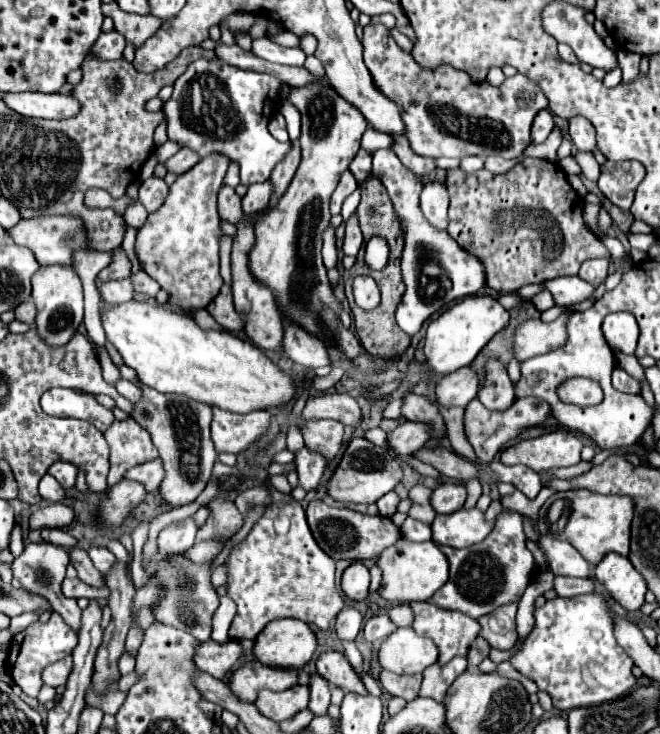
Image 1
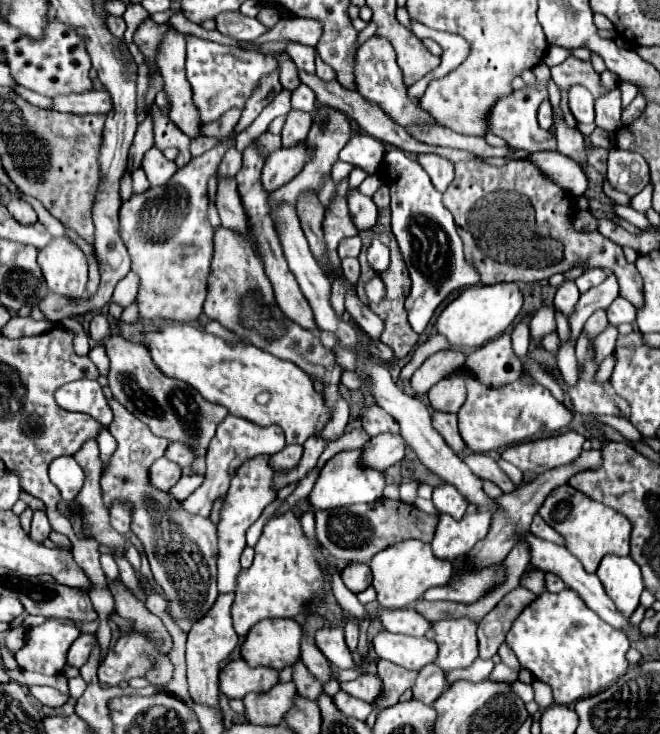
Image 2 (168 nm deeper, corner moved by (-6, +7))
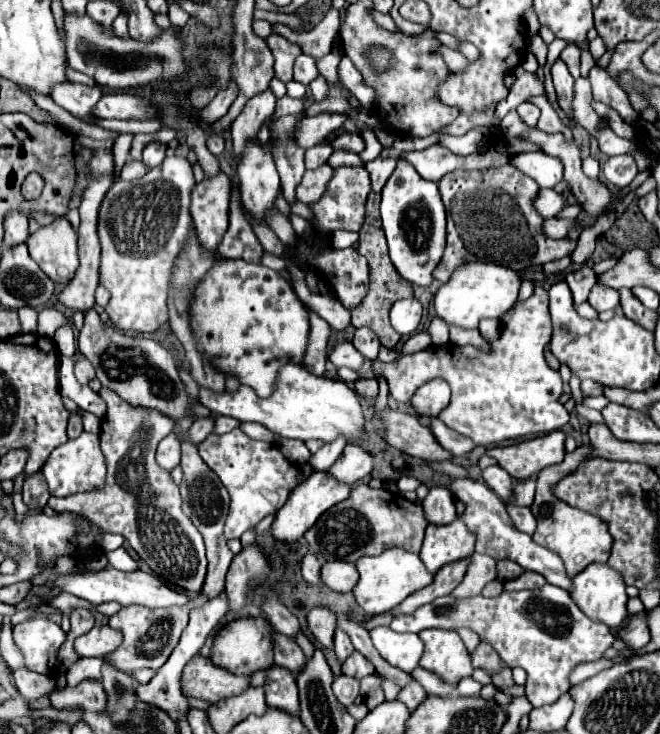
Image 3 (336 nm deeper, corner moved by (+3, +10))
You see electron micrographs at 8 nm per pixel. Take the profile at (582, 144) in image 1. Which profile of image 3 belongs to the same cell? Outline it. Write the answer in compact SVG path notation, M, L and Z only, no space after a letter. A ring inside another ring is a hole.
M557 60L553 66L551 66L551 76L553 76L553 84L555 84L555 92L557 92L557 102L561 106L561 110L573 118L573 108L571 108L571 102L573 102L573 76L569 74L565 62Z

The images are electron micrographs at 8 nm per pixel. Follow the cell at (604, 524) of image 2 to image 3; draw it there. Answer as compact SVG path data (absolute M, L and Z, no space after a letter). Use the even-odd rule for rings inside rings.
M555 466L543 470L537 476L537 494L535 502L531 504L531 512L537 520L533 540L537 544L543 544L545 548L559 552L559 556L563 556L563 562L567 564L567 574L577 576L583 568L587 568L587 564L593 564L595 560L609 560L613 546L611 534L607 524L599 516L593 516L591 512L573 508L571 504L559 500L553 494L553 486L555 486Z

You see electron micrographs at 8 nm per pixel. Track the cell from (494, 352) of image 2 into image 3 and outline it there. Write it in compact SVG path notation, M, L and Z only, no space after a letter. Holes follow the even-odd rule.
M485 320L483 324L479 324L479 332L487 342L493 342L501 332L501 322L499 320Z

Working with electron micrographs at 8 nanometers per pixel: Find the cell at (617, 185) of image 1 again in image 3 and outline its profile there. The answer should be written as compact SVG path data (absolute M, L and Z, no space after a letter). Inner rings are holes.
M631 154L625 156L611 156L603 166L603 176L609 186L625 188L637 176L637 164Z

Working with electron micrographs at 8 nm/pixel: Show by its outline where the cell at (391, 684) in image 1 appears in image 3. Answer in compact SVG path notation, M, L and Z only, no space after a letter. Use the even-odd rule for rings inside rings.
M373 674L373 676L367 676L367 680L361 680L361 692L359 692L355 704L363 702L363 704L367 704L369 710L373 710L381 702L385 702L381 682L383 682L381 674Z

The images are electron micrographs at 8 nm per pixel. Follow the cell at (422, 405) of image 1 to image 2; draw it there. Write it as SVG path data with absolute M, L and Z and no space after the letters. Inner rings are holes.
M432 411L432 425L434 429L444 437L444 441L448 443L448 447L456 453L460 453L466 443L462 441L460 433L458 433L458 419L454 413L442 413L442 411Z

